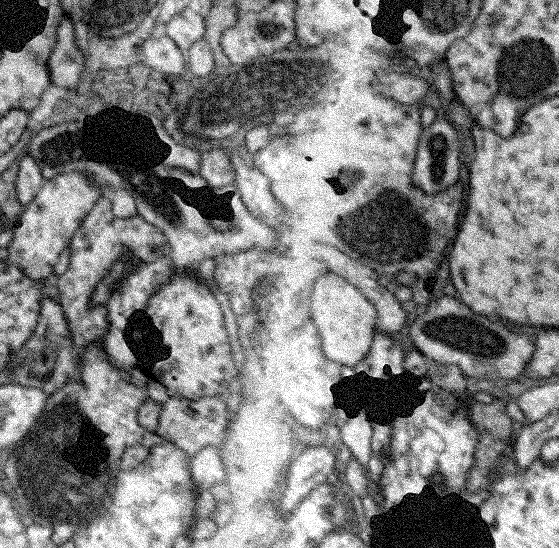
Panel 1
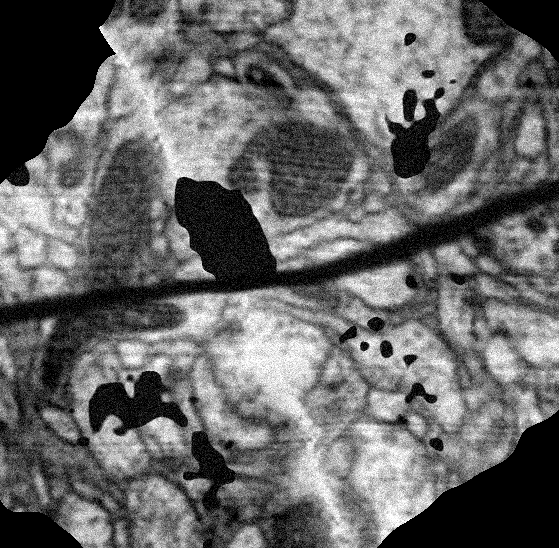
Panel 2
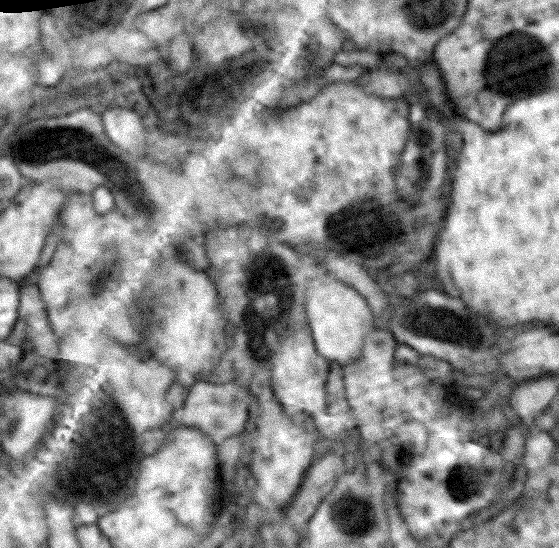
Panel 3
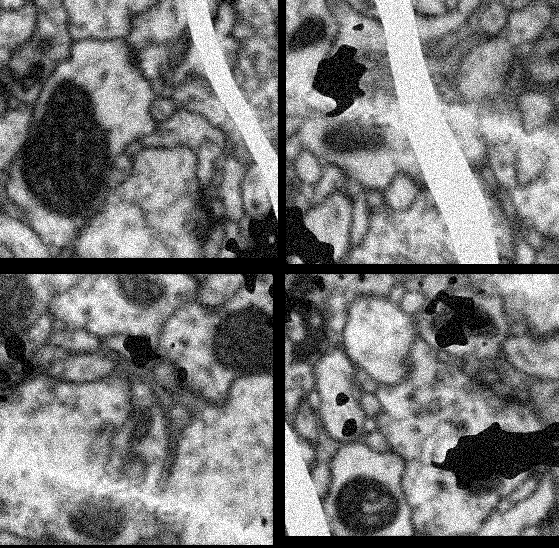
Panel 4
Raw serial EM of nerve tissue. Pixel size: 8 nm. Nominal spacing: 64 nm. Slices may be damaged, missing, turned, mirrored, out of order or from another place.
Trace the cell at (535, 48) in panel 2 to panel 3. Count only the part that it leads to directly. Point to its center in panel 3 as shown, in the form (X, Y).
(536, 351)

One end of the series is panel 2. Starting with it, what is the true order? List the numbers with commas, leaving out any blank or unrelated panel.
2, 1, 3, 4

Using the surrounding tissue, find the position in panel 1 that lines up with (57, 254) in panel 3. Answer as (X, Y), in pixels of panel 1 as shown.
(78, 257)

